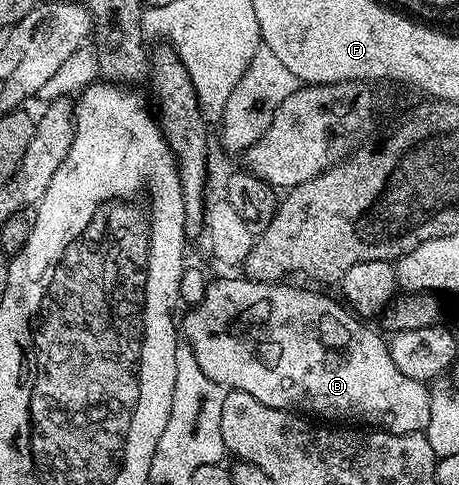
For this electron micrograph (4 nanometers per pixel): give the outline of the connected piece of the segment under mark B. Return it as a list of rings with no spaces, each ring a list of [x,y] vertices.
[[[240,279],[206,283],[199,303],[193,306],[198,308],[186,314],[185,324],[183,320],[184,339],[213,382],[226,390],[251,394],[272,408],[296,410],[325,422],[356,422],[395,434],[425,431],[431,418],[430,389],[403,374],[389,353],[388,343],[344,303],[309,288],[292,288],[289,282]]]

